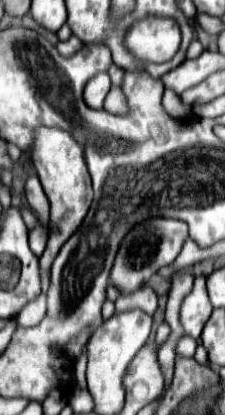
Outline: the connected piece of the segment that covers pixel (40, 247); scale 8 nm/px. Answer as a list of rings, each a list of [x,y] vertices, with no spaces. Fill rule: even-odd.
[[[38,223],[36,229],[30,231],[30,249],[40,257],[42,251],[46,249],[46,241],[48,241],[48,229],[44,229],[44,227]]]

